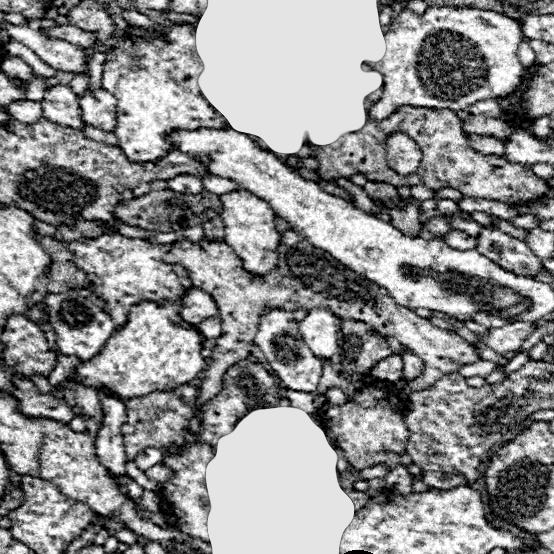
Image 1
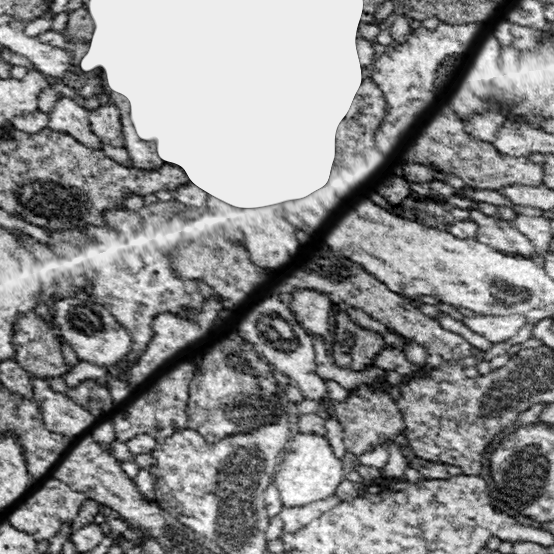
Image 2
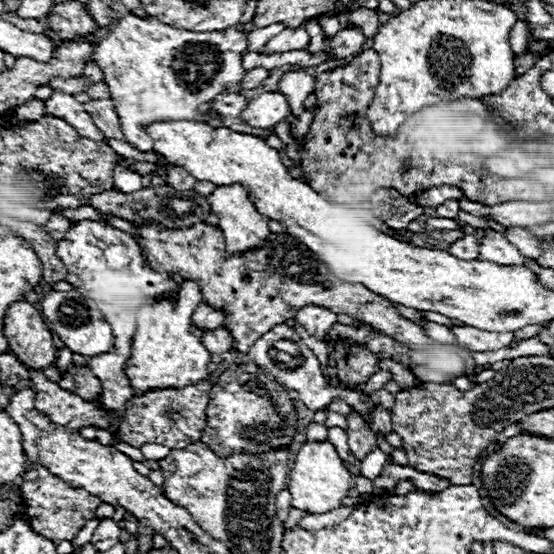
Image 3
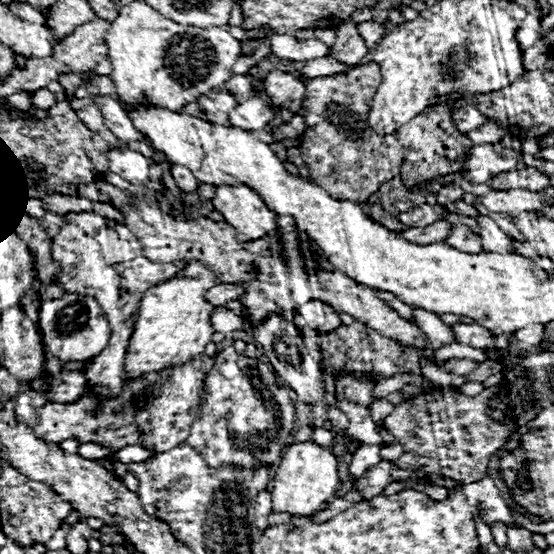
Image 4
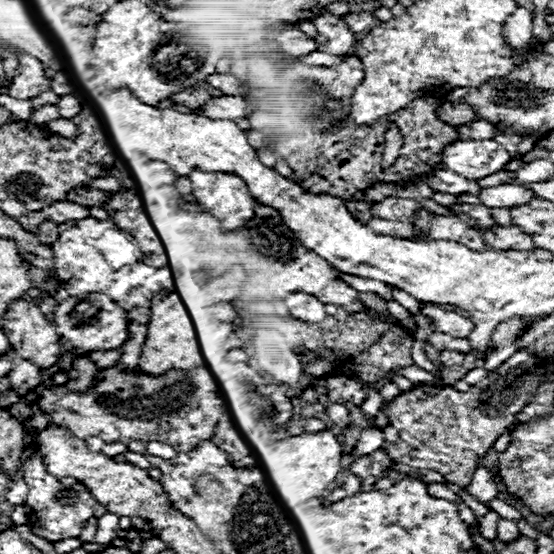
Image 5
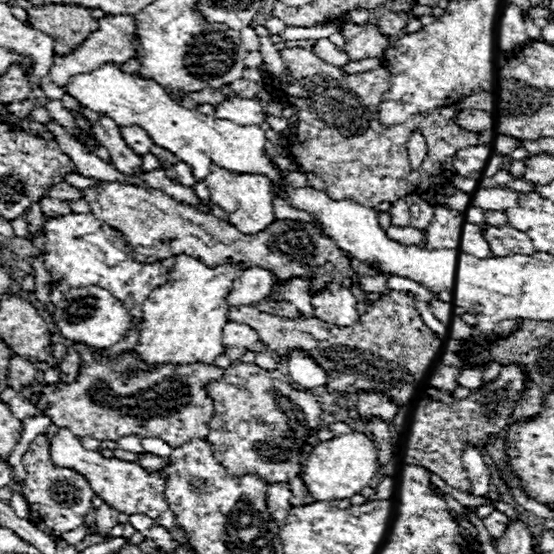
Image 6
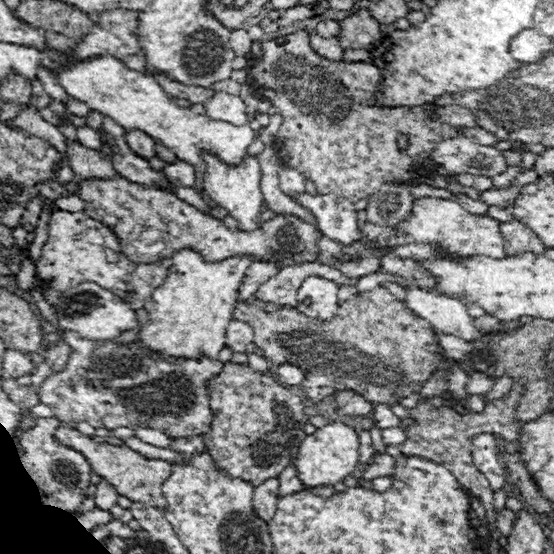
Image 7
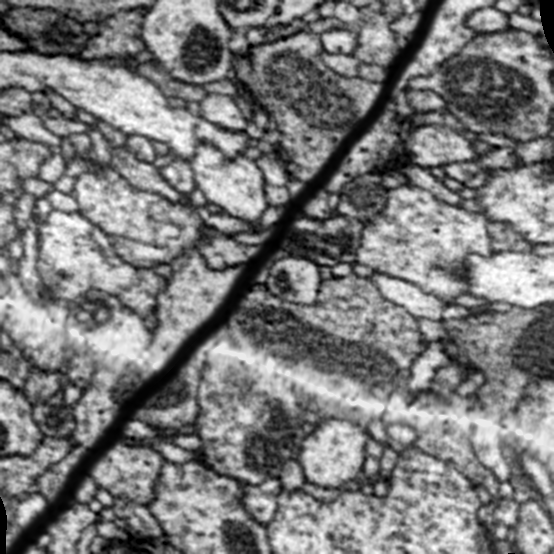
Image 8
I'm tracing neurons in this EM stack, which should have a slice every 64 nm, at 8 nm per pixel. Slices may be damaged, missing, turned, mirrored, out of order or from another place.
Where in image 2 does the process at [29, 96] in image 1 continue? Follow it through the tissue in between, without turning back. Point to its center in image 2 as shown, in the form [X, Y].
[47, 99]

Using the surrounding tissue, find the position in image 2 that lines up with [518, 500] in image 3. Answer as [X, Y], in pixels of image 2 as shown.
[535, 492]

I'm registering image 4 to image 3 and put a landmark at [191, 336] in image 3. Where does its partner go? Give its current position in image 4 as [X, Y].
[193, 314]

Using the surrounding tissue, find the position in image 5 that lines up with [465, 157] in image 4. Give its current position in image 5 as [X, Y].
[460, 153]

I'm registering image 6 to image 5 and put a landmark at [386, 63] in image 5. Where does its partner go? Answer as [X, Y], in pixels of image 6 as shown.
[411, 71]

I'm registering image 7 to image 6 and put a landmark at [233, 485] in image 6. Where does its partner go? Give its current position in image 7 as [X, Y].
[226, 483]

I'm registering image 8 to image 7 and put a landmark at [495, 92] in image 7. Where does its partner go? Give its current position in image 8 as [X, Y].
[465, 72]

